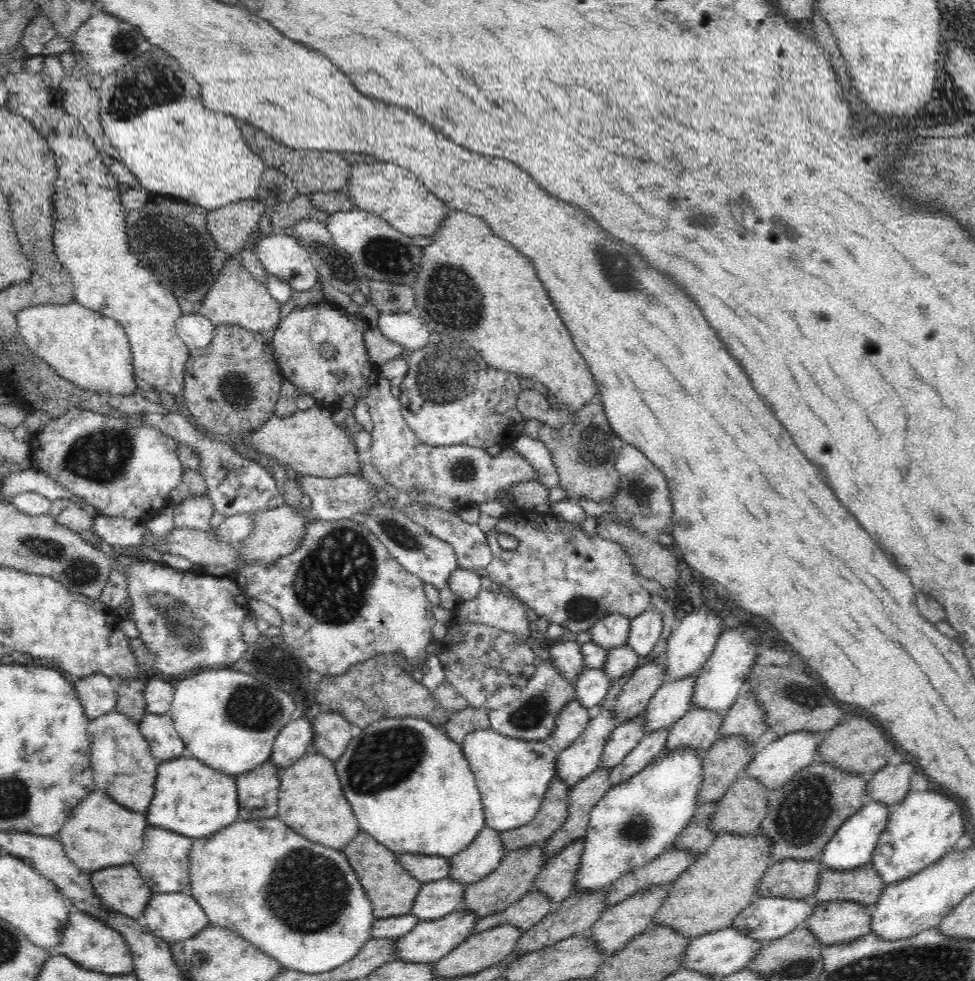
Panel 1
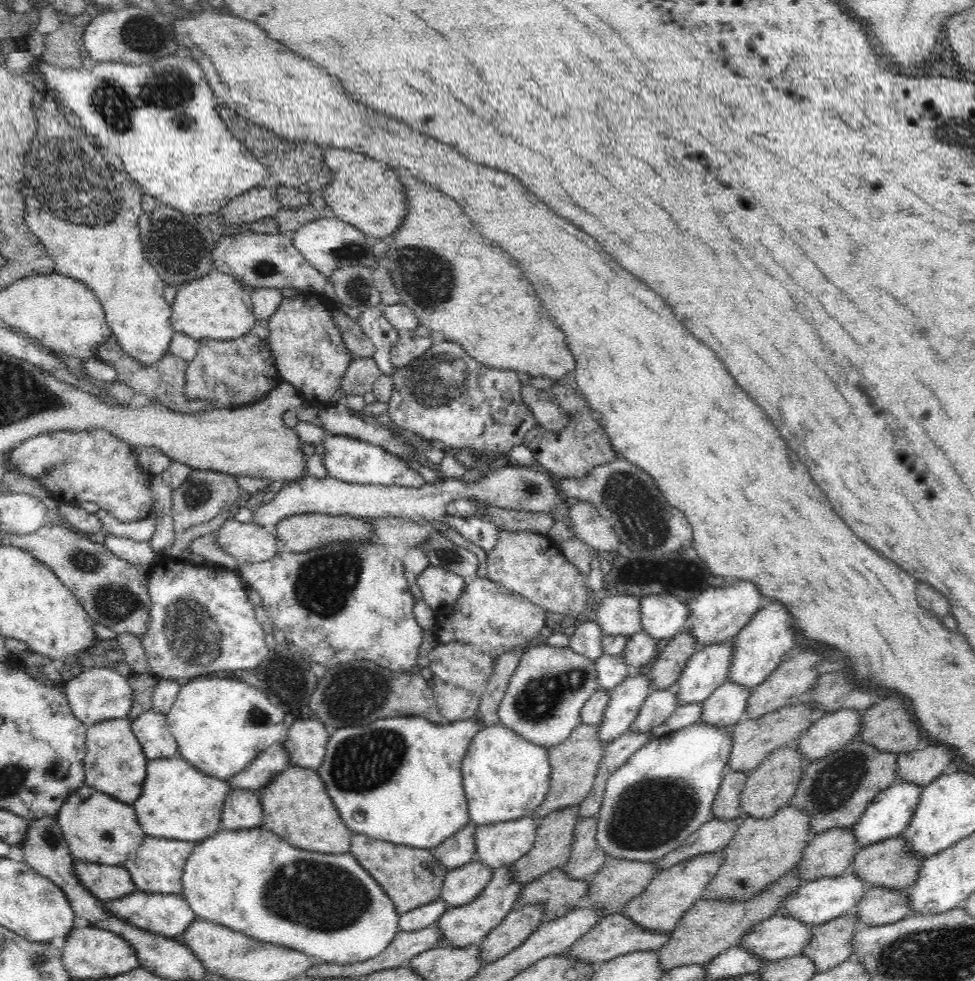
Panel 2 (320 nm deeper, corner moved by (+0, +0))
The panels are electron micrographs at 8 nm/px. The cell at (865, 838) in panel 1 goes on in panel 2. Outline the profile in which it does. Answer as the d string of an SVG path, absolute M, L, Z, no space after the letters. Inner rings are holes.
M897 780L887 790L880 792L853 826L858 848L864 848L876 842L887 840L887 838L903 835L904 830L908 828L908 824L912 820L912 816L914 816L918 802L920 802L920 794L920 786L904 780Z

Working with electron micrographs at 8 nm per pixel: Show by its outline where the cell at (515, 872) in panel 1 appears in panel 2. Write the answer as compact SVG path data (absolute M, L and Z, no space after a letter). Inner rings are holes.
M570 805L552 811L546 818L539 820L536 838L531 850L524 857L518 859L510 868L512 875L514 875L514 881L527 885L553 868L563 868L573 850L572 838L574 836L574 826L576 826L578 819L578 805Z

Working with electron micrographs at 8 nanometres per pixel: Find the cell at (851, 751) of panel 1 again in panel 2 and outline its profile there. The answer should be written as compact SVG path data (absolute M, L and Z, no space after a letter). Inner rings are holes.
M892 696L892 698L886 698L880 703L872 705L861 713L860 719L862 719L862 726L860 726L860 732L856 734L856 739L870 743L880 751L909 753L918 750L918 744L924 742L916 722L914 722L912 711L906 708L906 704L900 696Z

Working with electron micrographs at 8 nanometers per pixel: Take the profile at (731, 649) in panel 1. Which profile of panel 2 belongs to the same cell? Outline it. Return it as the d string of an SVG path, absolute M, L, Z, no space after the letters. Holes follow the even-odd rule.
M769 602L754 614L754 618L734 638L734 650L732 650L732 666L728 672L728 681L734 681L747 689L754 690L783 661L784 656L794 648L796 644L796 625L792 620L792 614L782 602Z

